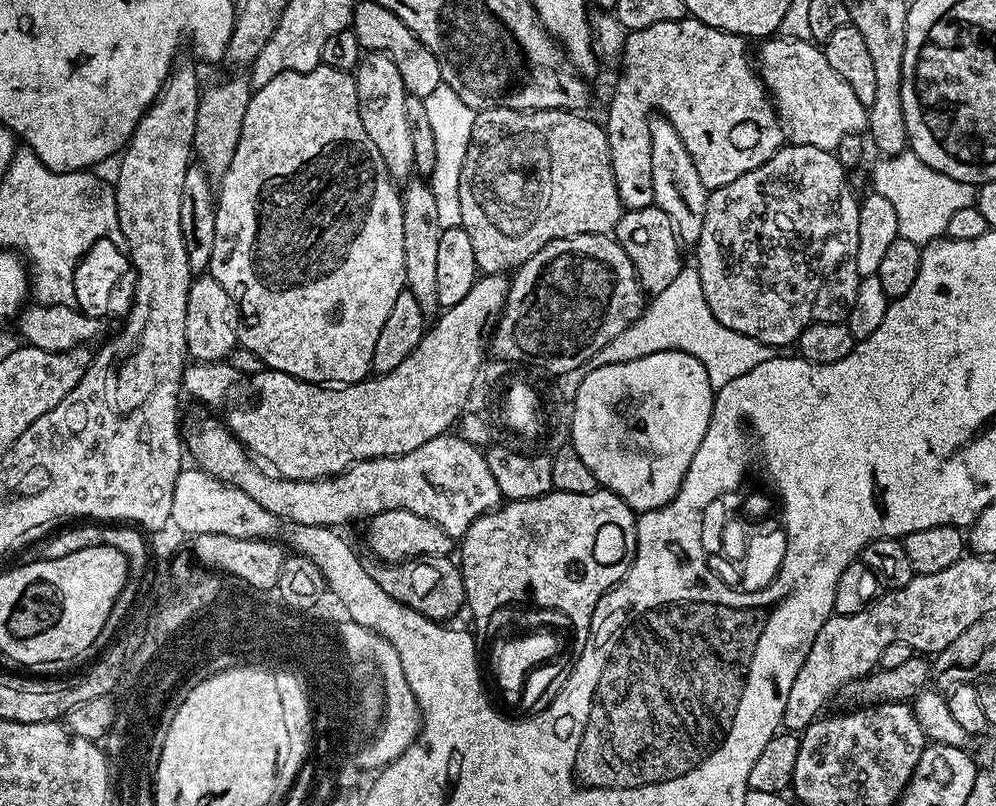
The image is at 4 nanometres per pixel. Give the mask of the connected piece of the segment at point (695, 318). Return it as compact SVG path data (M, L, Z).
M685 266L678 278L662 290L662 294L651 297L644 313L630 327L622 330L618 338L610 338L610 342L606 342L606 346L588 360L587 367L610 366L659 352L685 352L698 358L698 362L706 366L708 385L714 390L726 386L726 382L734 382L734 378L742 378L742 374L754 370L754 366L772 359L774 355L771 344L738 334L722 326L722 322L710 314L710 306L706 306L706 298L702 294L702 278L695 266Z

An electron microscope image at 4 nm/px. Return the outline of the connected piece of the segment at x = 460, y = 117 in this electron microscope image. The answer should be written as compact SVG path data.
M441 83L434 94L424 97L426 114L430 118L430 126L434 130L434 170L430 177L434 203L438 205L438 219L445 228L459 228L462 218L462 206L458 202L458 186L462 178L462 162L466 162L466 150L470 146L470 138L474 130L474 118L477 109L466 106L450 86Z

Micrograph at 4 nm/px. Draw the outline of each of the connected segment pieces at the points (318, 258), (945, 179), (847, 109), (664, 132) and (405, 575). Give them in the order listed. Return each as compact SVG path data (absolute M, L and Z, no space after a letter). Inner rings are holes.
M320 63L309 72L283 72L278 74L278 78L270 78L266 86L255 89L250 98L250 106L246 106L246 122L242 122L242 138L238 138L234 162L230 162L230 170L226 170L223 179L218 182L214 254L207 267L207 271L220 283L222 290L230 294L240 310L242 331L238 340L242 347L258 354L268 370L290 374L311 384L339 386L369 379L378 333L386 323L390 310L394 310L398 294L406 288L402 258L403 209L401 193L386 170L386 162L382 162L378 146L374 146L374 141L362 127L356 77L353 73L334 70Z
M910 150L899 152L897 156L885 156L877 161L876 169L872 172L871 187L878 194L882 194L882 198L887 198L890 206L894 206L894 210L898 214L899 236L910 242L923 246L930 243L931 240L941 239L948 231L950 217L958 210L966 210L975 205L977 185L967 184L958 178L950 178L950 174L926 166L926 162L922 162L922 158L918 158Z
M777 35L761 44L764 45L760 48L760 60L758 56L758 75L780 113L791 143L835 150L846 134L863 133L867 129L866 105L858 102L854 90L830 67L815 43Z
M656 118L651 121L650 130L651 154L650 174L654 178L653 204L666 210L666 218L676 225L676 234L685 245L695 245L700 239L702 222L706 218L706 202L710 189L698 178L698 170L694 167L694 158L690 158L690 150L686 150L686 142L678 138L678 130L668 120Z
M426 556L417 560L405 560L402 564L372 562L368 564L368 573L370 574L370 578L374 578L374 582L378 582L378 586L382 586L382 590L386 590L386 594L390 594L390 598L394 598L398 602L410 606L415 612L431 620L439 620L441 622L451 621L451 616L458 615L460 608L462 612L462 609L465 607L464 583L462 582L460 565L452 556L443 556L442 558L430 558Z

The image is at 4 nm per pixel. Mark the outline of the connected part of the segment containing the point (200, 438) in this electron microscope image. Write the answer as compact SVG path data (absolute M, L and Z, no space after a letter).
M212 416L194 417L189 424L187 421L182 440L186 445L187 455L196 459L193 460L195 467L250 494L250 498L254 498L258 506L266 506L270 514L280 517L281 521L294 524L336 528L341 526L340 524L350 523L351 520L363 521L365 518L377 516L386 510L410 510L422 518L430 518L430 522L438 522L438 526L442 526L442 530L446 530L446 534L453 538L462 538L479 516L484 516L493 508L499 508L502 503L498 482L494 482L490 466L486 466L484 452L477 445L466 442L459 434L430 438L430 442L422 442L422 446L418 446L418 450L410 450L410 454L363 460L350 465L346 471L336 476L325 476L322 480L286 480L269 474L253 459L223 419L215 420Z

